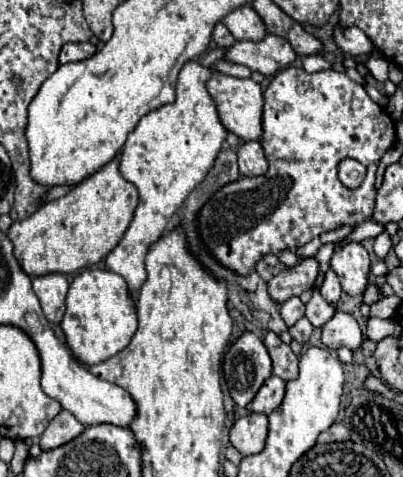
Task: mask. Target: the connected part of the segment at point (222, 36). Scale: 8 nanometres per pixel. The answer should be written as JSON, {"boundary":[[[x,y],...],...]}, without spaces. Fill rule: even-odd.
{"boundary":[[[222,22],[216,24],[216,28],[214,28],[214,32],[212,32],[212,40],[214,40],[220,48],[228,48],[228,46],[232,46],[232,44],[236,42],[234,36],[228,32],[228,28],[226,28]]]}

